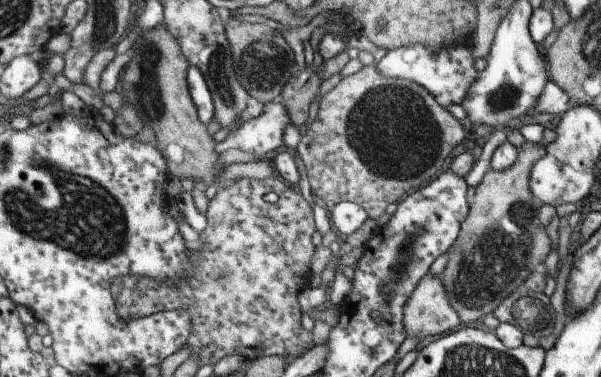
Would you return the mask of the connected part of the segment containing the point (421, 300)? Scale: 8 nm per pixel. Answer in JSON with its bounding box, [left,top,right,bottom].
[404,272,462,340]

